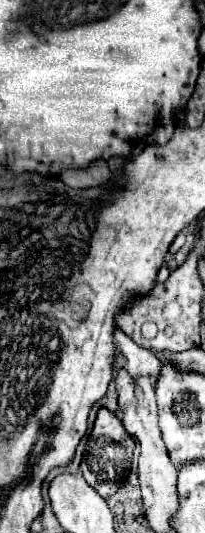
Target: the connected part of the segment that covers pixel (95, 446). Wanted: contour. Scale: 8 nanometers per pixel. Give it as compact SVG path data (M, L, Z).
M100 408L98 418L94 422L94 430L88 438L88 446L86 446L86 452L84 452L84 460L80 464L80 472L82 472L84 480L92 488L96 488L96 492L100 496L110 498L120 486L124 486L124 478L128 478L132 452L134 452L134 440L124 430L122 422L112 412L108 412L106 408Z

